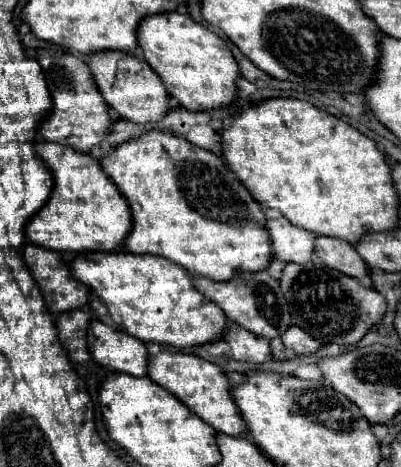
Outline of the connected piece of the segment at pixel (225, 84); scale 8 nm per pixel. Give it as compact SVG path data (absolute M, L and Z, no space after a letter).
M162 12L146 16L138 30L140 48L144 50L146 62L156 70L168 88L170 96L176 98L188 110L216 110L226 108L238 98L238 62L228 44L206 26L194 22L186 14Z

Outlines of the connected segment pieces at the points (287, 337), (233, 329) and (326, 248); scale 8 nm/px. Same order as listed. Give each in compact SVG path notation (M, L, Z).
M292 326L288 328L284 334L282 334L282 340L284 340L284 346L294 350L298 356L302 354L314 354L324 342L312 338L310 334L306 334L304 330L300 330L298 326Z
M230 326L224 334L224 340L230 344L230 356L234 360L242 362L252 362L252 364L262 364L270 362L272 350L270 350L270 340L260 338L242 326Z
M318 238L316 240L316 256L332 266L334 270L340 270L352 278L364 278L370 274L368 264L360 258L356 248L340 238Z

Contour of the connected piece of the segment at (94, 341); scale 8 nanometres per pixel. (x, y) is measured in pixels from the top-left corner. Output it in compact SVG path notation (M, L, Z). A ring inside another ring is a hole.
M92 320L88 330L88 346L92 348L92 356L102 366L124 372L130 376L146 376L148 374L148 350L144 342L128 336L126 332L114 330L100 320Z

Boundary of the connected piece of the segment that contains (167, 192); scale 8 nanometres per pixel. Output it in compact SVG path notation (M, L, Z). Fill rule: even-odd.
M150 130L144 136L118 146L110 156L102 158L100 164L126 196L134 214L134 226L126 238L128 252L162 256L184 266L192 276L206 276L214 280L228 280L240 270L256 272L270 266L274 254L270 234L266 230L266 206L252 198L236 174L214 152L198 148L172 132Z

